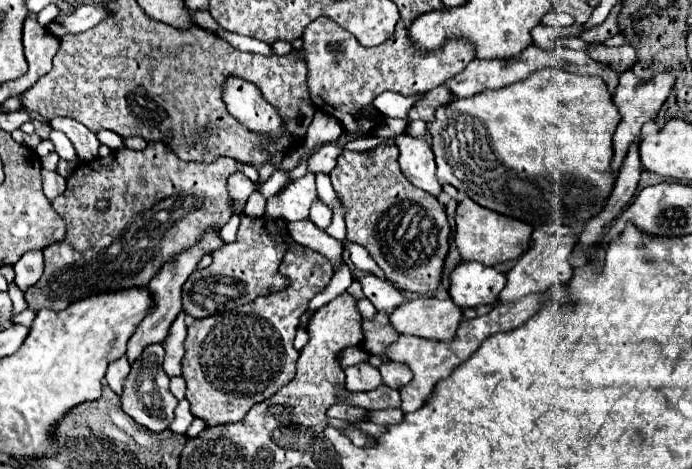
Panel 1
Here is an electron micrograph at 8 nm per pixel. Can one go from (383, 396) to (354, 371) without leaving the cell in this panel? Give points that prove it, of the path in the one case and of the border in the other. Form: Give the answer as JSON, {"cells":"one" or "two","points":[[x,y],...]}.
{"cells":"two","points":[[346,389],[349,390],[349,392],[354,393],[370,392],[371,390],[376,390],[379,386],[381,386],[382,383]]}

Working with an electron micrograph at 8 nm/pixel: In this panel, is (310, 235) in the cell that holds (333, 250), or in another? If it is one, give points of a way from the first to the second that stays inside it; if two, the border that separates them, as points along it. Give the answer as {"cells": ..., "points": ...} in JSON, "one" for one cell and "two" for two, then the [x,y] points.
{"cells":"one","points":[[320,239]]}

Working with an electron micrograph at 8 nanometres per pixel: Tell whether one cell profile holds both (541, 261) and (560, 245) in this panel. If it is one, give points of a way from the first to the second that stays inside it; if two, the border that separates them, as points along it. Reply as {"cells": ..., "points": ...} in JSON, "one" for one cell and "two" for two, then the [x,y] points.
{"cells":"one","points":[[557,254]]}

